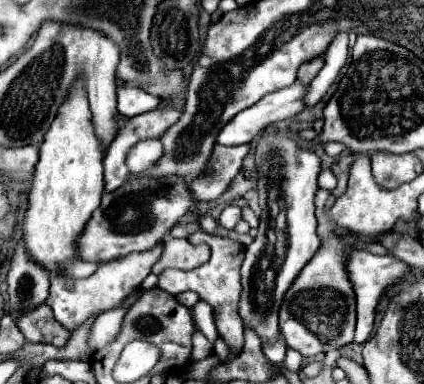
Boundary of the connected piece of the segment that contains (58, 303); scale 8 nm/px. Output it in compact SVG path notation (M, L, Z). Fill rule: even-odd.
M157 243L153 249L141 253L129 253L125 257L117 257L109 263L101 263L99 269L89 279L71 279L71 277L51 277L51 289L47 297L47 305L53 309L55 319L69 331L75 331L83 325L89 315L97 311L113 309L121 303L121 299L151 273L153 263L159 259L163 251L163 243Z

